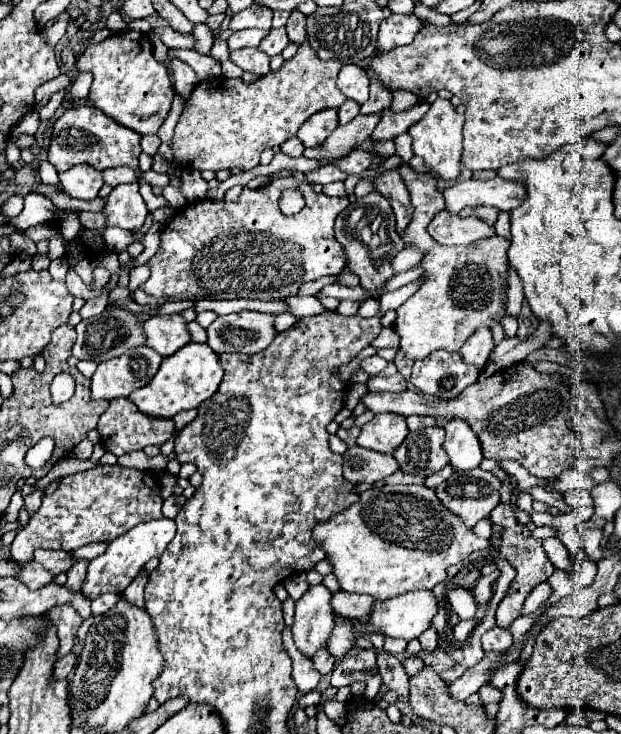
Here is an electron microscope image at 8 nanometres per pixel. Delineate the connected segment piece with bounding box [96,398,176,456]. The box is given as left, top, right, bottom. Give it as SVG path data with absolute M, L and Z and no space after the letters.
M114 398L110 402L110 408L100 416L96 430L100 434L104 448L114 452L116 456L122 456L122 454L146 448L150 444L162 446L174 434L176 428L172 420L150 420L148 416L142 416L142 412L138 412L138 408L134 408L134 404L128 398Z

